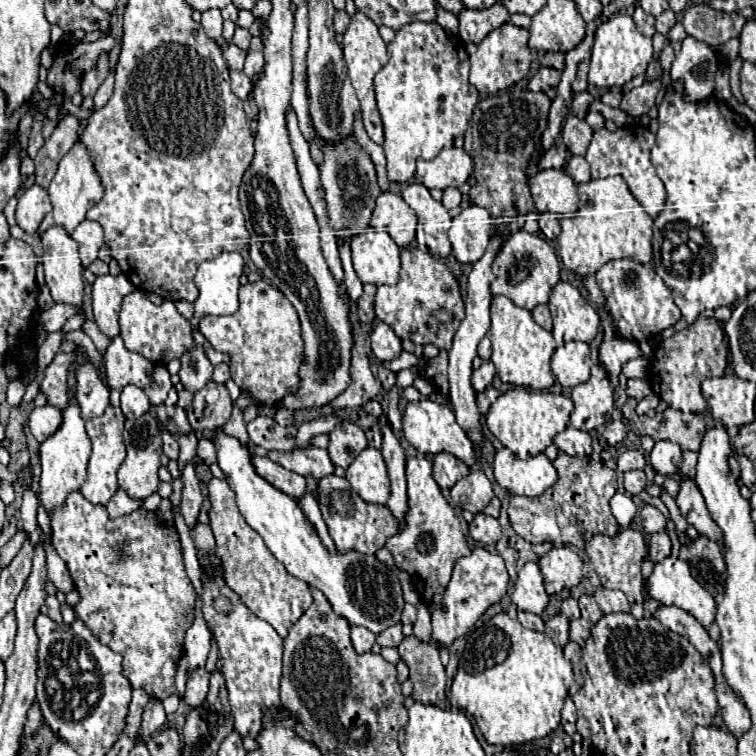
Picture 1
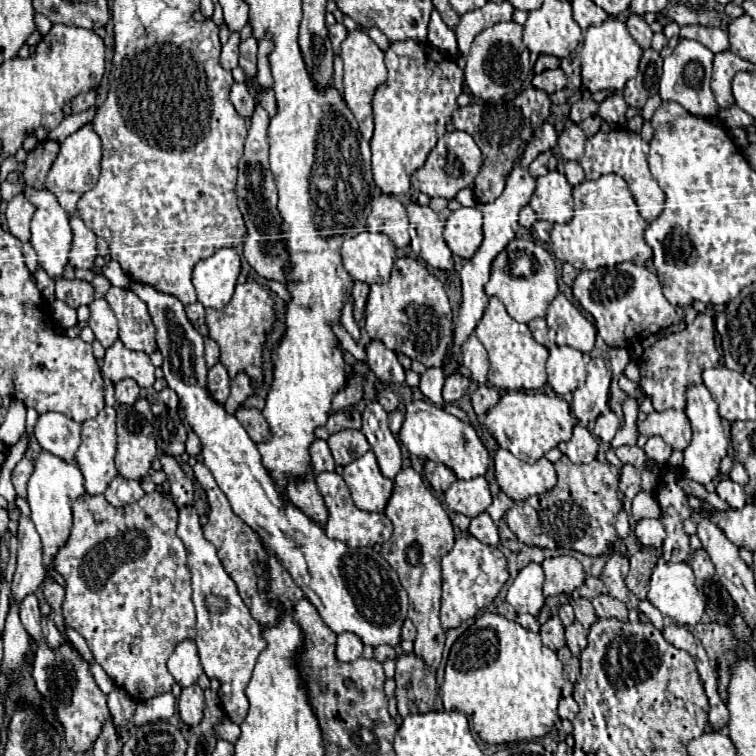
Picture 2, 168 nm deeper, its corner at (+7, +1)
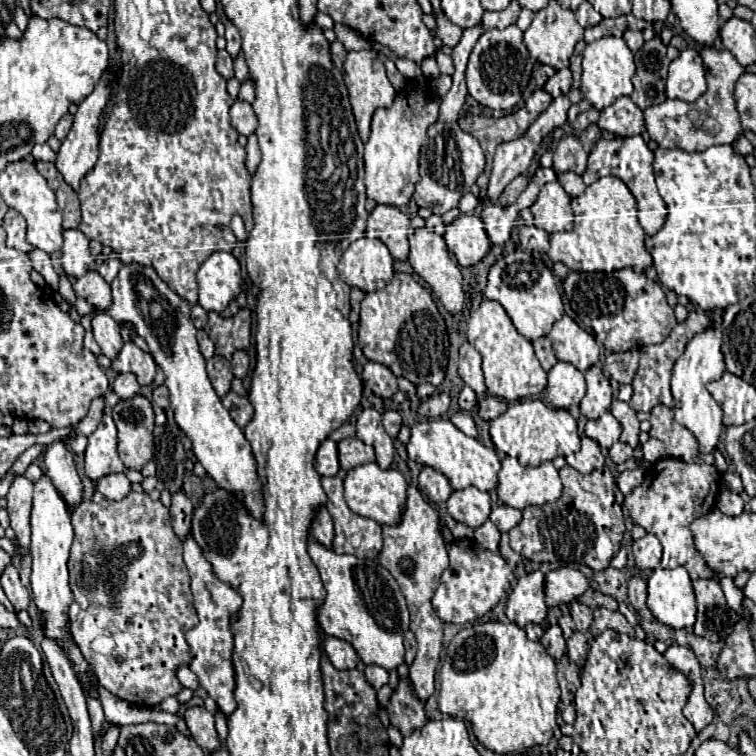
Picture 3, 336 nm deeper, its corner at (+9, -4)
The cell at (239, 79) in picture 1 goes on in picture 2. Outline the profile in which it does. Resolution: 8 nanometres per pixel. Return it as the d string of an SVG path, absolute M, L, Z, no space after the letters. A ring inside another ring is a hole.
M234 83L232 85L230 101L236 107L236 111L238 111L240 117L252 117L252 111L254 111L256 103L254 103L254 97L250 95L246 83Z

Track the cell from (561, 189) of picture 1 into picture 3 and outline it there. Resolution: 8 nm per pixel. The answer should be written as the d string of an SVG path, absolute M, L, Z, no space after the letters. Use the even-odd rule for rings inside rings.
M558 180L548 182L540 188L540 194L530 210L534 214L534 226L546 230L548 234L570 230L574 226L570 196L564 192Z

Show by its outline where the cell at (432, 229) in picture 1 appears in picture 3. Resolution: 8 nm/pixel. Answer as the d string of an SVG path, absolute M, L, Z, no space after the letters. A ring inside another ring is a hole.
M418 228L414 232L414 240L416 240L416 248L412 248L412 254L410 254L410 264L412 264L414 272L434 290L434 294L442 300L442 304L448 312L460 312L462 302L464 302L462 274L460 274L458 264L448 254L444 238L436 232L430 232L428 228Z

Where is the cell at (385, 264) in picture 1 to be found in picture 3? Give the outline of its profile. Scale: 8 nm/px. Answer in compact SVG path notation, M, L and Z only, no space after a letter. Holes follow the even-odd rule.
M360 238L342 254L338 272L348 286L356 286L362 292L376 292L392 280L392 264L394 260L384 242Z

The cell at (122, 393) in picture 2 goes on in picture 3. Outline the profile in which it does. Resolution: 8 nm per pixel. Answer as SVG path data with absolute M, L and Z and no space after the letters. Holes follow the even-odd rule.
M118 374L114 384L112 384L112 390L120 396L120 400L130 400L138 394L140 384L138 384L134 374Z

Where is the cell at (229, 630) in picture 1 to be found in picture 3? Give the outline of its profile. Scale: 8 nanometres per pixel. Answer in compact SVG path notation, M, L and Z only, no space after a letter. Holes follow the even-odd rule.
M186 534L184 538L184 562L190 572L192 580L192 596L194 596L194 608L198 612L200 624L192 630L188 630L186 640L192 650L192 662L190 670L198 676L200 684L206 688L208 696L216 700L218 708L230 716L236 710L236 700L234 700L234 688L236 688L236 672L232 664L232 654L234 654L234 632L232 632L232 616L240 612L242 598L240 594L226 582L218 580L212 564L204 558L202 548L194 540L192 534Z

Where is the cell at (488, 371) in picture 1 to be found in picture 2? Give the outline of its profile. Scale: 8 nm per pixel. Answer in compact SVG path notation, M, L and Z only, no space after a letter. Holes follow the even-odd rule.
M460 373L448 375L448 377L444 379L444 389L442 389L444 403L454 403L454 401L458 401L458 399L466 393L466 389L468 389L470 383L472 383L472 381L466 379L466 377L462 377Z

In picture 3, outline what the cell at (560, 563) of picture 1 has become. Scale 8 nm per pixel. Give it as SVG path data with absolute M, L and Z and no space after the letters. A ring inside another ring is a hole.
M556 568L546 574L546 604L558 606L568 604L588 590L588 580L582 572L572 568Z

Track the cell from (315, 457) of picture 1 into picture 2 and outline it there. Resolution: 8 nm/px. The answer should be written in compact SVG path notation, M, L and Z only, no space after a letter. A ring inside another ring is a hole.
M316 439L310 445L310 461L312 461L314 475L318 475L322 471L334 471L334 459L332 459L330 447L324 439Z

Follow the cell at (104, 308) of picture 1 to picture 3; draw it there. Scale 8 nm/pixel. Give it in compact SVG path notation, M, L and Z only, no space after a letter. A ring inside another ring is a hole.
M96 312L94 318L92 318L92 332L94 332L94 338L98 342L98 346L102 348L102 354L108 356L108 358L114 358L124 340L118 332L118 324L112 316L108 316L106 312Z

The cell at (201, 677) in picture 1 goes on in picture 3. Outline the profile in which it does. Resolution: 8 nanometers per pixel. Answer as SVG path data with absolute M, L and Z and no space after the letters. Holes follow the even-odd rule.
M204 706L186 708L184 720L186 720L186 724L188 724L188 728L200 748L204 748L208 752L220 748L220 740L214 730L214 716Z

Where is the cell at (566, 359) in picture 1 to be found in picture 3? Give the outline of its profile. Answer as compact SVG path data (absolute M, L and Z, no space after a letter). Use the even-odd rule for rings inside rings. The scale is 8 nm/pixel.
M556 362L548 372L546 398L554 408L578 406L586 392L584 374L570 362Z

